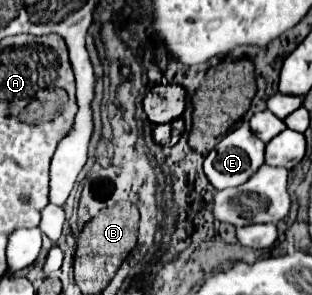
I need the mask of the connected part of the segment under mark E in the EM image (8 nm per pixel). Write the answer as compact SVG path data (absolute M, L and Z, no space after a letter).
M243 122L239 128L235 128L233 132L229 132L205 158L203 170L205 176L209 178L209 182L217 188L217 190L225 190L231 186L239 186L245 184L263 164L265 164L265 144L251 132L249 124Z

